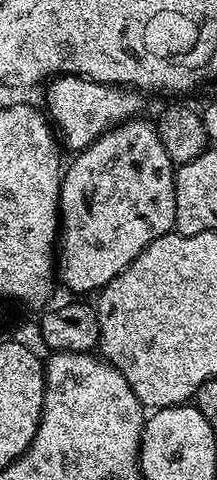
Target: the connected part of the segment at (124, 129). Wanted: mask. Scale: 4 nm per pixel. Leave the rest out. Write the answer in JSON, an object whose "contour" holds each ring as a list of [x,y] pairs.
{"contour":[[[129,120],[126,122],[120,123],[118,126],[113,126],[111,130],[107,130],[102,137],[100,137],[99,140],[96,142],[91,142],[86,149],[79,151],[75,155],[76,158],[73,160],[72,163],[69,164],[67,163],[66,169],[63,171],[62,177],[60,179],[60,229],[58,231],[58,278],[60,274],[60,278],[62,281],[65,282],[66,285],[69,286],[70,289],[73,290],[74,293],[73,295],[76,296],[84,296],[80,294],[88,294],[93,290],[93,292],[99,292],[104,289],[104,286],[107,285],[107,283],[110,280],[114,280],[119,276],[120,273],[122,273],[125,268],[130,265],[134,259],[139,256],[140,253],[144,251],[144,249],[149,246],[154,240],[158,240],[163,236],[163,234],[170,234],[173,233],[174,227],[176,225],[176,170],[174,169],[174,163],[170,160],[170,156],[166,156],[166,148],[162,148],[162,140],[158,140],[158,132],[156,131],[155,125],[151,121],[149,122],[140,122],[141,120]]]}

